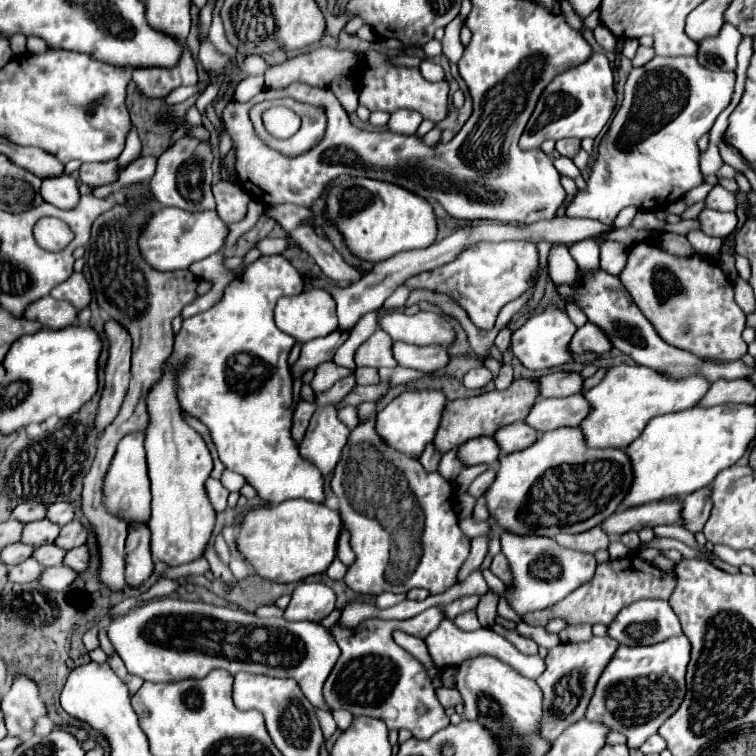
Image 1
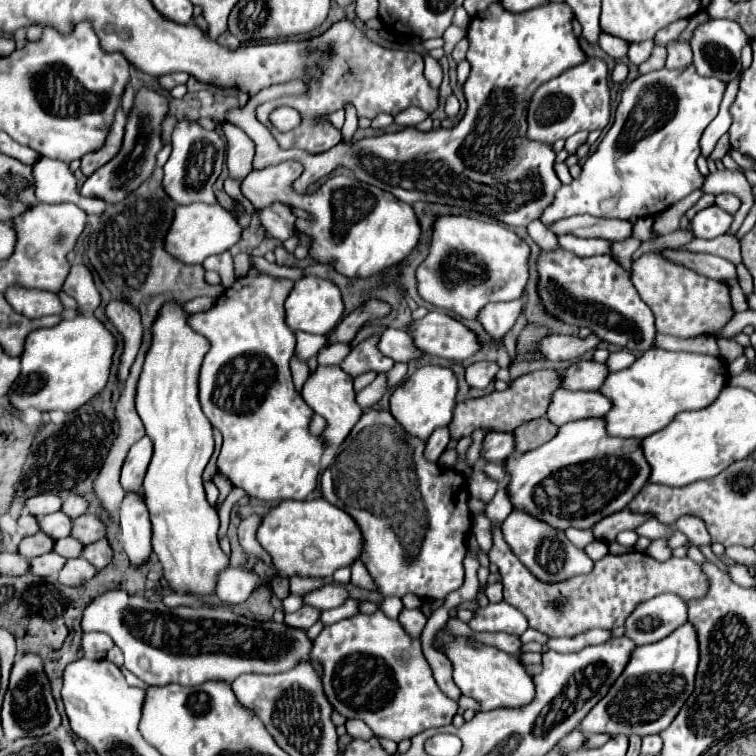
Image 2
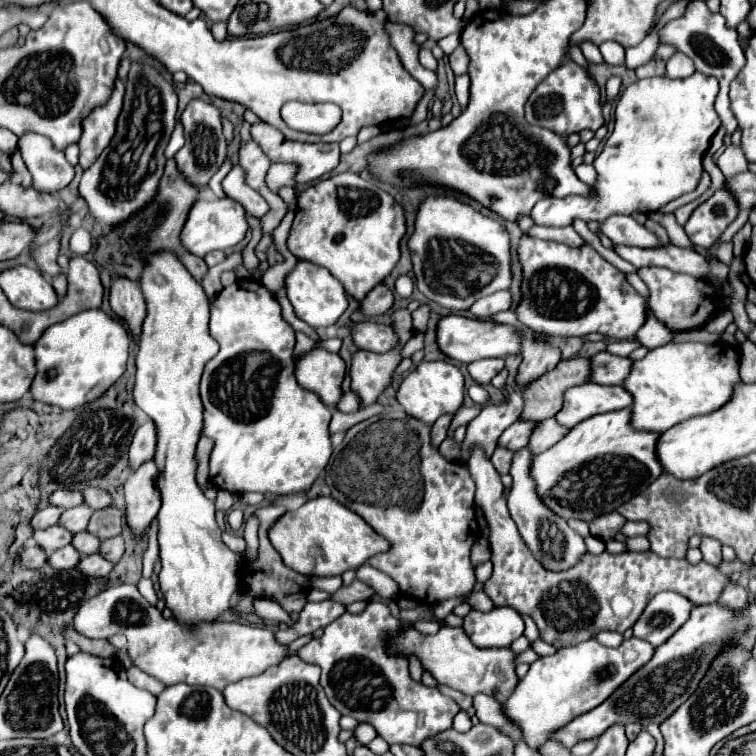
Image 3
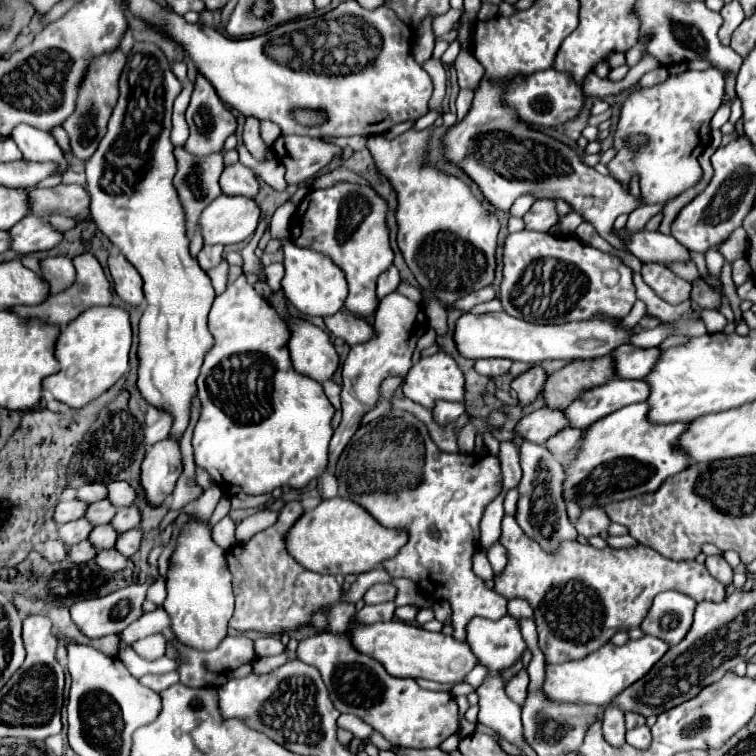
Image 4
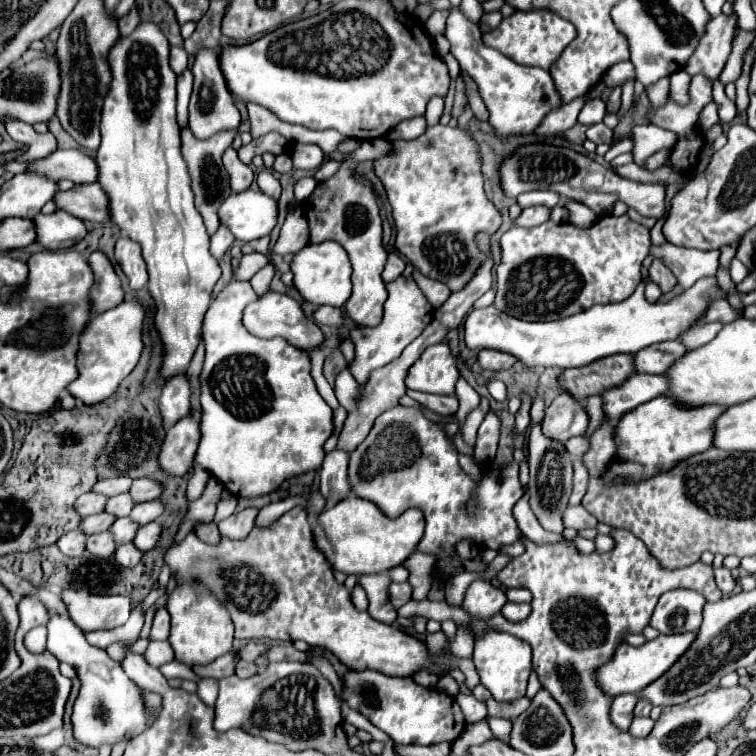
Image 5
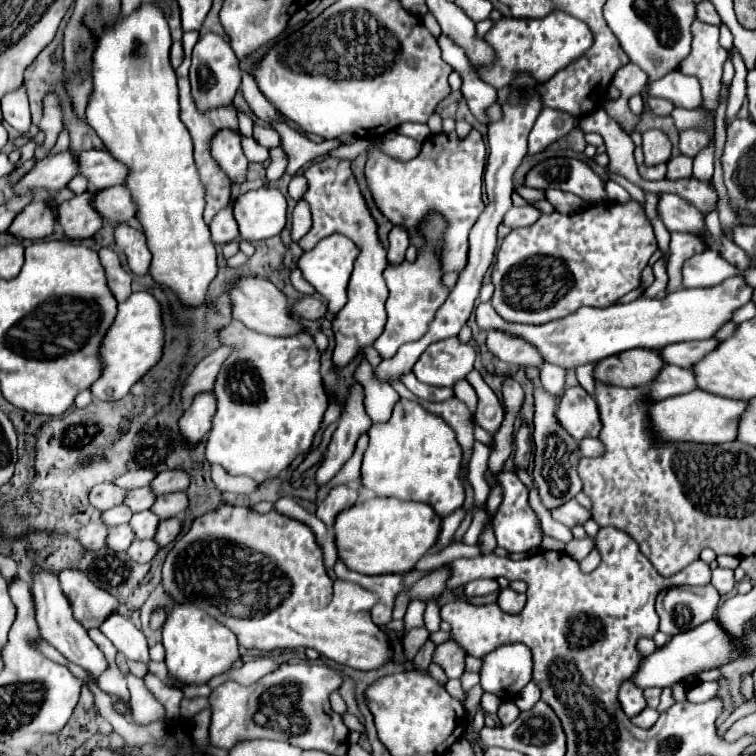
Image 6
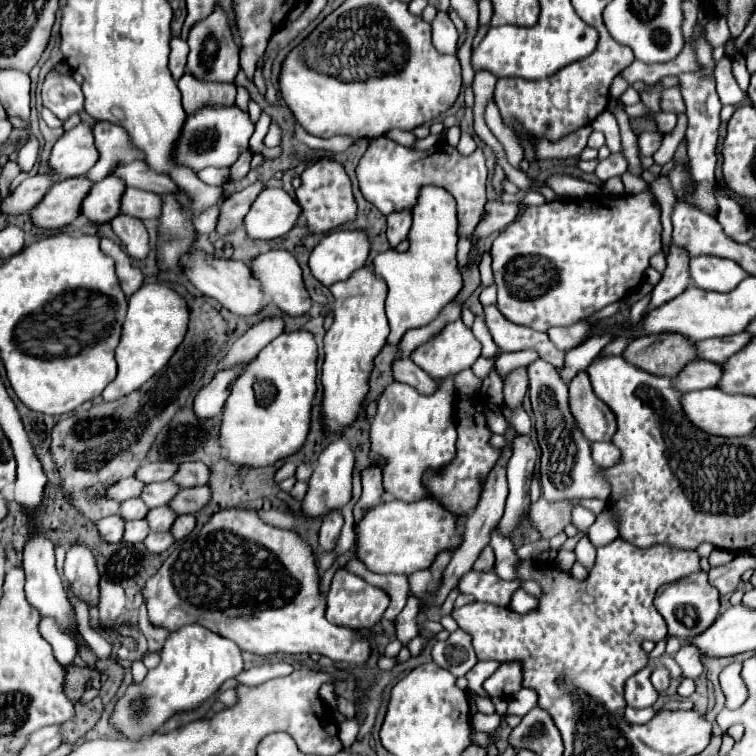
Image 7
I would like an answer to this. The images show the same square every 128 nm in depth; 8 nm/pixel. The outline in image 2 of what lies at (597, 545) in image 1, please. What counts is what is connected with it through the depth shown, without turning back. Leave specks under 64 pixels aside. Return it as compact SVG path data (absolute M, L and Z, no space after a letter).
M568 528L566 536L572 538L572 542L576 542L578 548L586 548L594 540L592 530L580 530L580 528Z

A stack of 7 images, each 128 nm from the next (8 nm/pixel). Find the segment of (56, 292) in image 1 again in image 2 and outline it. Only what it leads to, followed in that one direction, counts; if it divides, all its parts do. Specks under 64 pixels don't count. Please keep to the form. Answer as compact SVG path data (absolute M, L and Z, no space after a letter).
M74 264L70 268L70 274L68 274L62 290L76 300L80 314L94 312L100 304L100 294L96 290L94 276L86 264Z

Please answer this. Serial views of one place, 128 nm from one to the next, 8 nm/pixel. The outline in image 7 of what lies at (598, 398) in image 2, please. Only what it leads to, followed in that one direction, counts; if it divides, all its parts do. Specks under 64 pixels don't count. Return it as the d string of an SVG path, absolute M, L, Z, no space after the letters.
M696 360L696 364L688 364L688 368L680 372L676 388L680 392L712 388L720 382L720 378L722 378L722 364L710 360Z

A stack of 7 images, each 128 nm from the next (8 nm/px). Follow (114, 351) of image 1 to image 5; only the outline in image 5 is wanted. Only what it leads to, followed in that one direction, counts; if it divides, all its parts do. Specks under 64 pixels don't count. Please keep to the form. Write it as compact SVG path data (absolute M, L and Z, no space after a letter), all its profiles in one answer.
M122 236L122 238L118 238L114 252L116 252L116 260L118 260L120 268L124 270L124 274L130 280L130 288L132 290L144 288L148 282L148 272L146 272L146 262L142 258L140 244Z

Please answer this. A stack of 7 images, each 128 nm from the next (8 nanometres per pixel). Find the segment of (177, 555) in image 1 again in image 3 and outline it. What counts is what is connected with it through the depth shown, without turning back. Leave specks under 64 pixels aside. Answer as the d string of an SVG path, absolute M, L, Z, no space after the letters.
M154 252L144 262L140 272L140 286L146 298L146 318L142 322L142 332L138 338L138 354L136 354L136 386L134 386L134 402L140 410L144 410L158 428L158 448L156 448L156 464L160 470L158 488L162 492L162 508L158 512L158 544L160 544L160 560L162 570L158 574L160 592L164 596L166 606L172 610L172 618L186 628L194 628L202 622L218 620L230 608L230 596L238 588L238 570L240 570L240 554L234 554L220 538L220 528L216 524L216 508L196 484L196 444L202 432L202 402L198 394L200 376L204 364L216 356L218 344L208 332L210 320L210 298L202 290L200 282L192 278L192 274L184 268L184 264L172 252Z

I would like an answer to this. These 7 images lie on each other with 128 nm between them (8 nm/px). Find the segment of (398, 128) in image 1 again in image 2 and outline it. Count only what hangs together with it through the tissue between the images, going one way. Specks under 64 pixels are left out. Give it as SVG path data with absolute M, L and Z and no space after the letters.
M408 108L408 110L404 110L404 112L400 112L396 118L394 118L394 122L398 124L398 126L416 126L416 124L420 124L422 120L426 120L426 112L424 110L420 110L420 108Z

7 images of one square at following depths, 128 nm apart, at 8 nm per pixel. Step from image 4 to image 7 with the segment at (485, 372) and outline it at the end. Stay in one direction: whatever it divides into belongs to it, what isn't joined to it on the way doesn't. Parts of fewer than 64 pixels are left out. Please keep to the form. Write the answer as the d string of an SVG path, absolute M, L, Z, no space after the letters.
M496 304L484 306L484 318L500 352L518 352L534 348L540 354L540 358L544 358L552 366L556 368L564 366L564 352L552 344L546 332L536 332L528 326L510 322L508 318L502 316Z

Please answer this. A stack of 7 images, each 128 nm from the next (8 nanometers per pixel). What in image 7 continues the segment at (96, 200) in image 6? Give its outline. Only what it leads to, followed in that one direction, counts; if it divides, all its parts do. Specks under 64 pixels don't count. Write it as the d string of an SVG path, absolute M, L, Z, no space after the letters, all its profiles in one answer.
M128 188L122 200L122 212L128 216L136 216L140 220L160 218L162 212L162 196L138 188Z

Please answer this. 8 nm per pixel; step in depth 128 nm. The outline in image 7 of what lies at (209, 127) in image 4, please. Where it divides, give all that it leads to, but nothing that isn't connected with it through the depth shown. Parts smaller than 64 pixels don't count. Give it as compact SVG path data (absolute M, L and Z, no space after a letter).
M214 4L214 10L210 12L210 16L206 16L204 20L198 20L190 32L188 32L188 46L190 46L190 54L188 54L188 72L192 72L194 76L204 76L206 80L220 80L220 82L234 82L238 70L240 70L240 48L234 42L232 30L230 30L230 22L226 12L220 8L220 4Z

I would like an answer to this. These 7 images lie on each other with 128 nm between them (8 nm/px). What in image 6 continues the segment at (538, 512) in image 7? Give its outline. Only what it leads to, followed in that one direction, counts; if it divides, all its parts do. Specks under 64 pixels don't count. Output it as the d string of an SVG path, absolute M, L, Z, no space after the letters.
M570 500L570 502L562 504L560 508L554 508L552 518L566 524L568 528L572 528L576 524L584 524L584 520L590 518L590 512L586 508L582 508L576 500Z

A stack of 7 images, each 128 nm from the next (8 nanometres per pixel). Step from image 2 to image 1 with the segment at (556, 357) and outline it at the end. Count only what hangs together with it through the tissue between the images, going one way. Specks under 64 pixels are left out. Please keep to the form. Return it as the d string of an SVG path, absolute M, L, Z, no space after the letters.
M592 322L584 324L582 328L578 328L576 334L572 336L570 344L568 344L568 352L572 356L582 356L586 352L594 352L596 356L600 356L600 354L608 352L610 348L612 348L610 340Z

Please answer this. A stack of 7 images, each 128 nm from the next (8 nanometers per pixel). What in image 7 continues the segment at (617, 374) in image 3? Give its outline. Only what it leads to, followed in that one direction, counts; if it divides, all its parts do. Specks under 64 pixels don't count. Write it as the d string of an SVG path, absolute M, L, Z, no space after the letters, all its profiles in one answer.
M742 332L734 336L724 336L724 338L710 338L696 344L696 352L702 360L716 360L716 362L726 362L730 356L740 352L748 342L752 340L752 334Z

